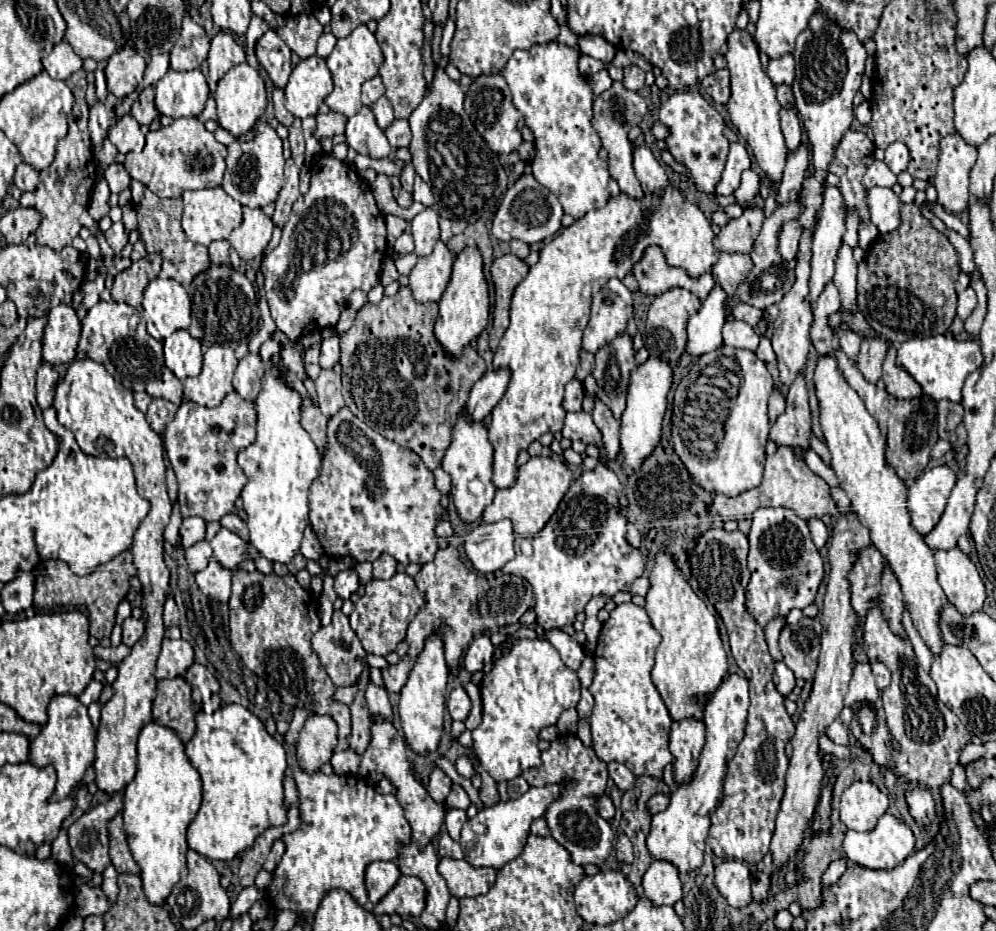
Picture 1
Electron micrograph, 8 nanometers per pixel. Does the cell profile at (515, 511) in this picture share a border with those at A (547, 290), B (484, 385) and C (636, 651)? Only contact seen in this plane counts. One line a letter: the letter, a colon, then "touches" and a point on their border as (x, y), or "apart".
A: touches (512, 483)
B: apart
C: apart

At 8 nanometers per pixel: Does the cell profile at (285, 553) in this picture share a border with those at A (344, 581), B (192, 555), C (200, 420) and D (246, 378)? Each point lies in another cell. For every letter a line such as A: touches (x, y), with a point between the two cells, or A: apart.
A: apart
B: apart
C: touches (247, 447)
D: touches (260, 382)

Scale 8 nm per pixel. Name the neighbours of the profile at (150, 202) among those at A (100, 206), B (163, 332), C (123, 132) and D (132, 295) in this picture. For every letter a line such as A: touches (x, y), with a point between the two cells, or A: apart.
A: apart
B: touches (179, 283)
C: apart
D: touches (156, 254)

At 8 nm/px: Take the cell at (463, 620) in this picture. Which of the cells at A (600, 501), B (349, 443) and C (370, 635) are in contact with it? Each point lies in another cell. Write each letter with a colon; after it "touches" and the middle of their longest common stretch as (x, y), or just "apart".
A: touches (527, 583)
B: touches (432, 559)
C: touches (419, 608)

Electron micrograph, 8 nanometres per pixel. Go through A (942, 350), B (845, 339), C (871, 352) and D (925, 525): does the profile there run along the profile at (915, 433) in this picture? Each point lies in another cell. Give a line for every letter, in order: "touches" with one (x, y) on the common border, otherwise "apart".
A: touches (930, 395)
B: touches (844, 352)
C: touches (863, 375)
D: touches (915, 478)

